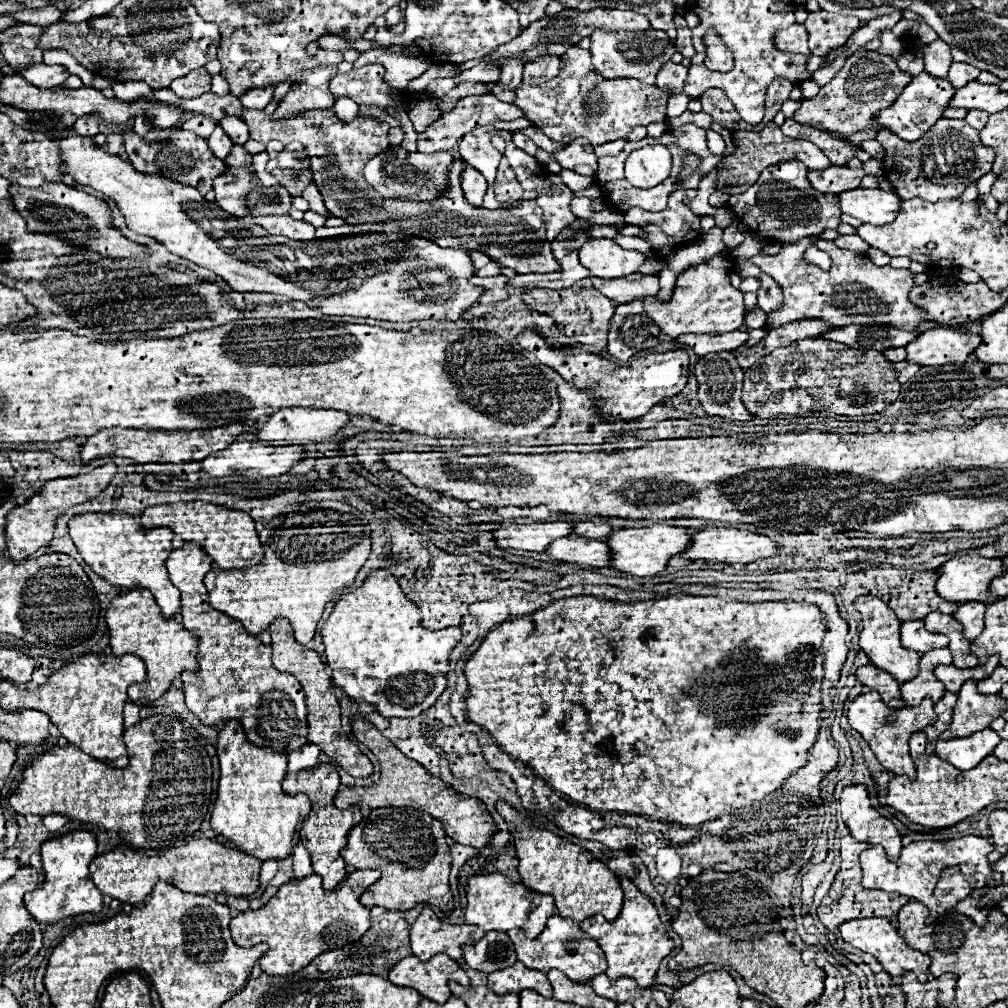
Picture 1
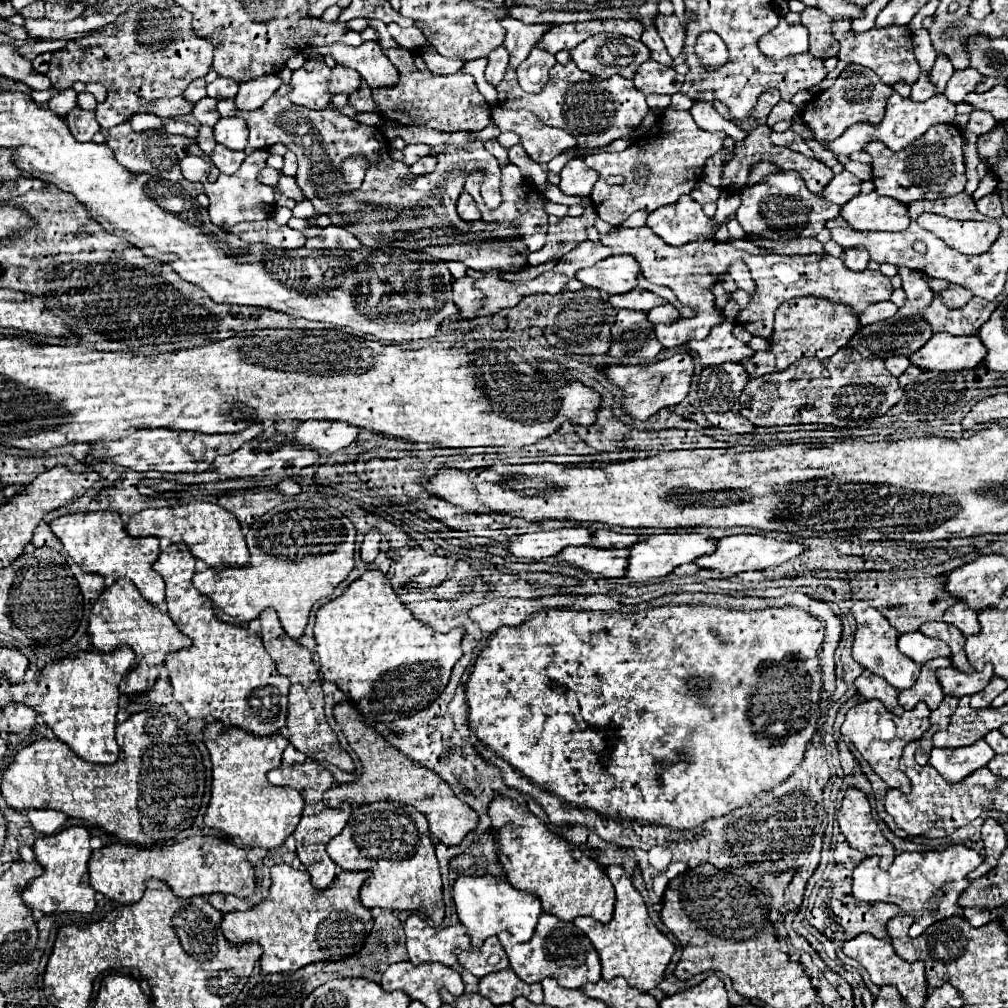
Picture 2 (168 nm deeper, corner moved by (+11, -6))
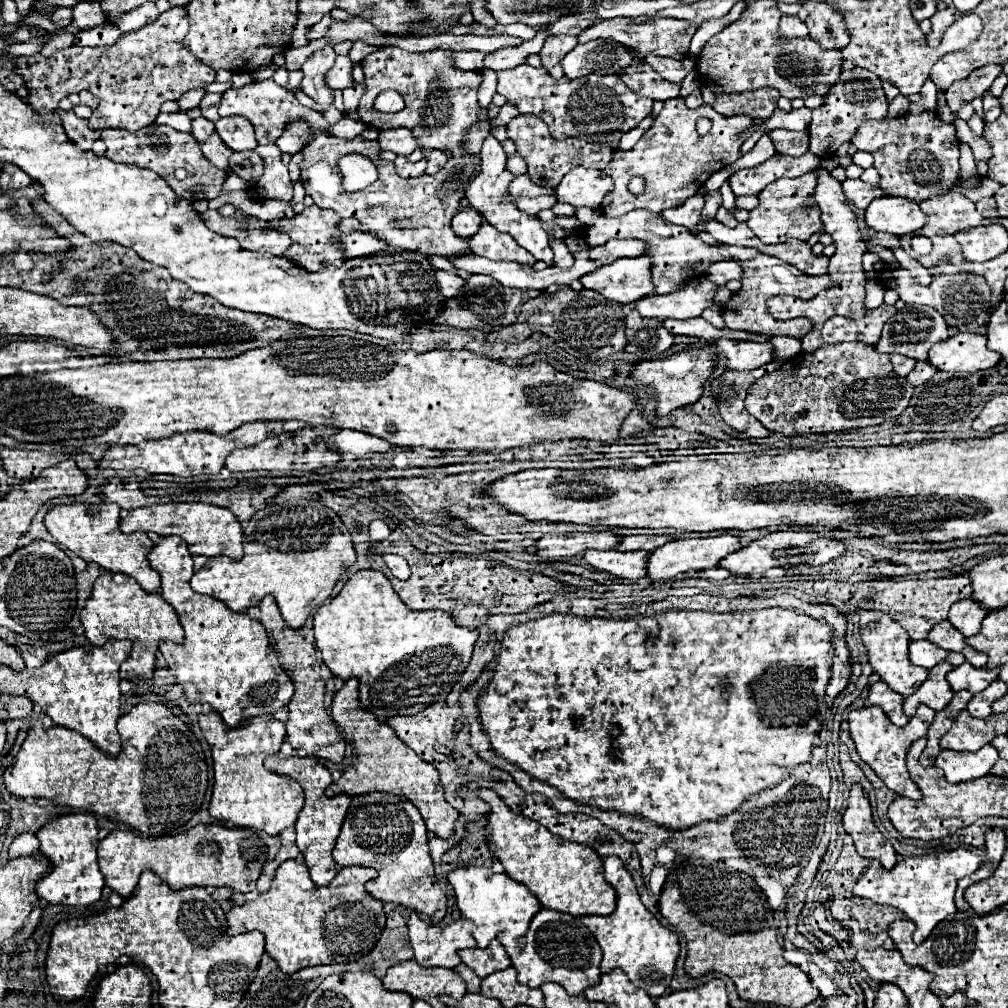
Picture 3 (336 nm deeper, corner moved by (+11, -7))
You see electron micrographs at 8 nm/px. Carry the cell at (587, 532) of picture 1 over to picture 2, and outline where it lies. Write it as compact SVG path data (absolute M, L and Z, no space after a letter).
M597 529L595 531L595 547L605 547L605 549L629 549L629 545L633 547L637 541L641 541L643 537L639 535L619 535L611 529Z

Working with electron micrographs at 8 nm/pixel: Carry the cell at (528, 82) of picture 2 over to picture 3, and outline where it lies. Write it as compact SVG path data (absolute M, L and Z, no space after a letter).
M549 36L539 52L541 64L545 70L559 64L559 60L565 58L567 52L571 52L577 46L577 36Z

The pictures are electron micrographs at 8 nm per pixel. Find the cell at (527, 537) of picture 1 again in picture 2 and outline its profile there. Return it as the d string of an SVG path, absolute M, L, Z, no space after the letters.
M549 529L517 535L509 541L509 551L515 557L541 561L559 555L569 545L593 545L593 529Z

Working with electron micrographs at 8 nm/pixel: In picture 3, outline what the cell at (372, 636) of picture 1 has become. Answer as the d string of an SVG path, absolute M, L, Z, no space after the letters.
M359 570L357 574L353 574L353 576L347 580L347 584L343 586L343 590L341 590L329 604L323 604L323 606L315 612L315 616L313 616L313 630L315 630L317 648L319 648L319 652L325 656L327 668L333 672L333 676L337 676L337 678L341 678L341 680L357 678L357 680L359 680L359 700L361 700L363 708L369 710L369 712L373 712L381 722L385 722L387 718L397 716L397 714L401 714L401 716L413 716L413 714L421 712L423 708L427 708L427 706L439 702L439 700L443 700L443 698L451 692L453 684L461 678L463 670L467 668L469 658L471 658L471 652L473 652L473 644L475 644L475 640L477 640L477 636L479 636L477 630L469 630L469 628L457 626L447 612L441 612L441 610L415 612L415 610L407 608L407 606L403 604L403 600L395 594L391 582L389 582L379 570Z

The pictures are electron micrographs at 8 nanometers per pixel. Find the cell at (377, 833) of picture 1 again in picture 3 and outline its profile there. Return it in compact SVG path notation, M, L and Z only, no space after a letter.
M385 792L353 796L341 834L333 848L333 860L339 866L375 868L379 876L365 884L373 898L425 914L433 924L443 920L447 900L433 872L433 860L427 846L427 828L419 810L407 798Z

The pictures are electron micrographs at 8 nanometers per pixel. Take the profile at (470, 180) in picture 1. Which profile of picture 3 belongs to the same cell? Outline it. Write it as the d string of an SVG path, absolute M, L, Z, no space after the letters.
M463 208L463 210L459 210L459 212L453 216L451 226L453 226L453 232L457 232L457 236L461 236L461 238L471 238L473 232L479 230L481 222L483 222L483 218L481 218L481 214L479 214L477 210L473 210L473 208Z

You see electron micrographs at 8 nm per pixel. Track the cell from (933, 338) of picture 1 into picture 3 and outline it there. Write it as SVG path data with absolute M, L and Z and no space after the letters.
M959 332L949 340L935 344L929 350L927 362L945 372L977 372L993 368L1001 356L987 348L987 338L981 334Z

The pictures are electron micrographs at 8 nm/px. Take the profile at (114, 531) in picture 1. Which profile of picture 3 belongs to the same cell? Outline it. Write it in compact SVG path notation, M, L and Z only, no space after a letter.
M69 504L55 506L45 516L45 528L67 550L75 552L85 562L95 562L107 572L121 572L133 576L145 592L159 590L159 572L149 566L147 554L153 550L153 540L145 532L123 534L119 530L119 506L117 504Z

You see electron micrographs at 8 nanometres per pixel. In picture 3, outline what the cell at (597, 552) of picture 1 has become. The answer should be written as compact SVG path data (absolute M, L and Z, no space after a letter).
M589 550L583 554L585 562L593 566L595 570L609 572L623 580L639 580L645 576L645 564L647 564L649 552L619 552L619 550Z

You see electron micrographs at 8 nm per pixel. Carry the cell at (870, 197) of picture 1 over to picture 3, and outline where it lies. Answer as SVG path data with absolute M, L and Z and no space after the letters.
M881 196L867 206L865 224L875 232L889 232L895 236L903 236L923 228L925 214L913 200Z

